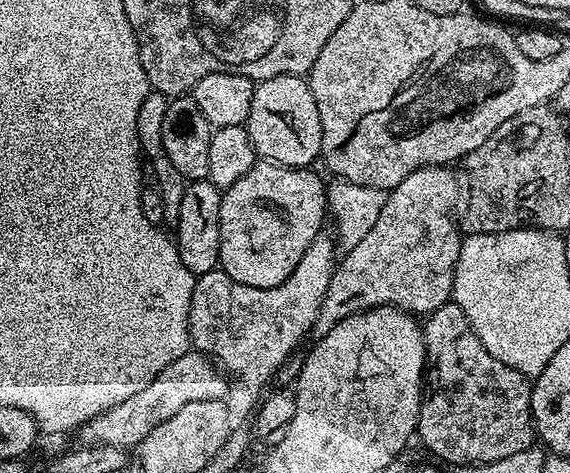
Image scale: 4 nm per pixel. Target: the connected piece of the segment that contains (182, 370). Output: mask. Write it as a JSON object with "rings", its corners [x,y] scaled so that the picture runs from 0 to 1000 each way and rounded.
{"rings":[[[344,740],[326,742],[314,763],[300,763],[258,822],[237,831],[237,839],[223,839],[202,865],[188,865],[174,882],[153,890],[139,905],[140,934],[153,945],[218,945],[221,949],[246,947],[247,937],[286,890],[307,882],[321,856],[335,848],[363,848],[382,841],[384,831],[395,818],[391,803],[381,795],[382,778],[368,753]]]}

